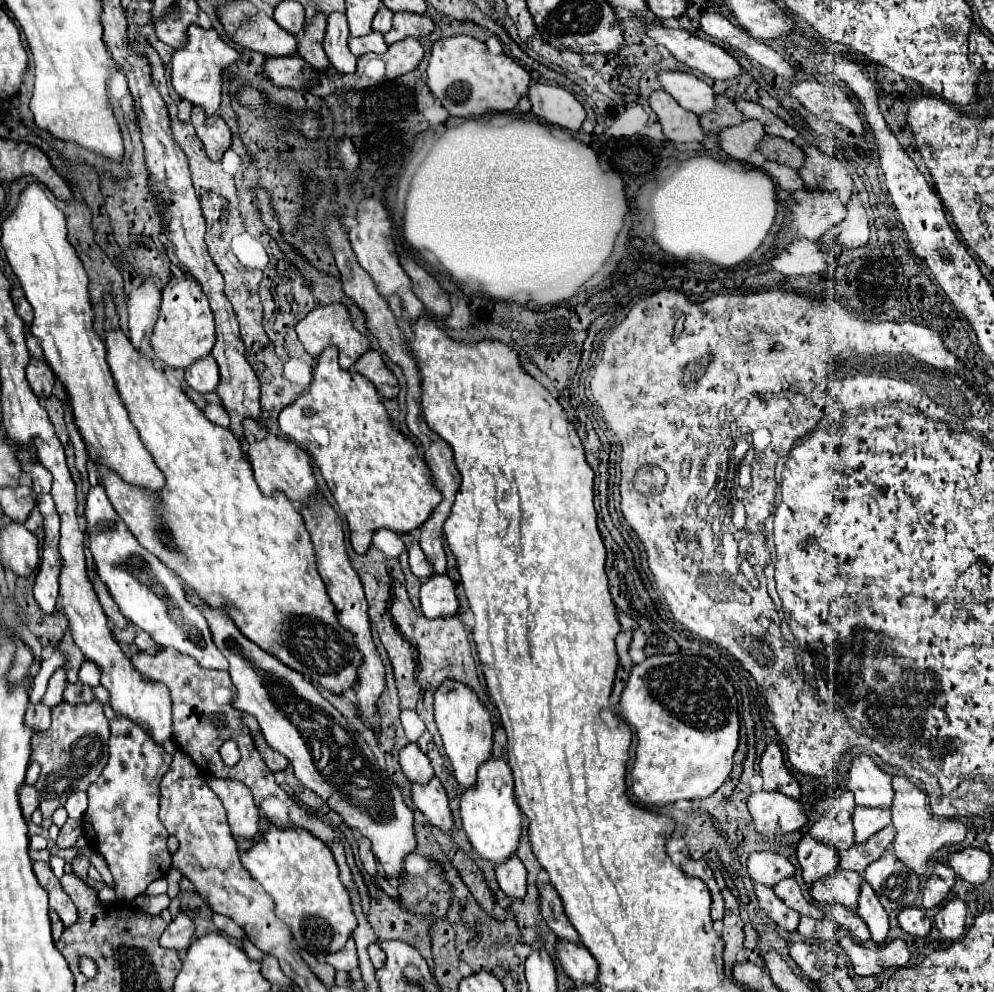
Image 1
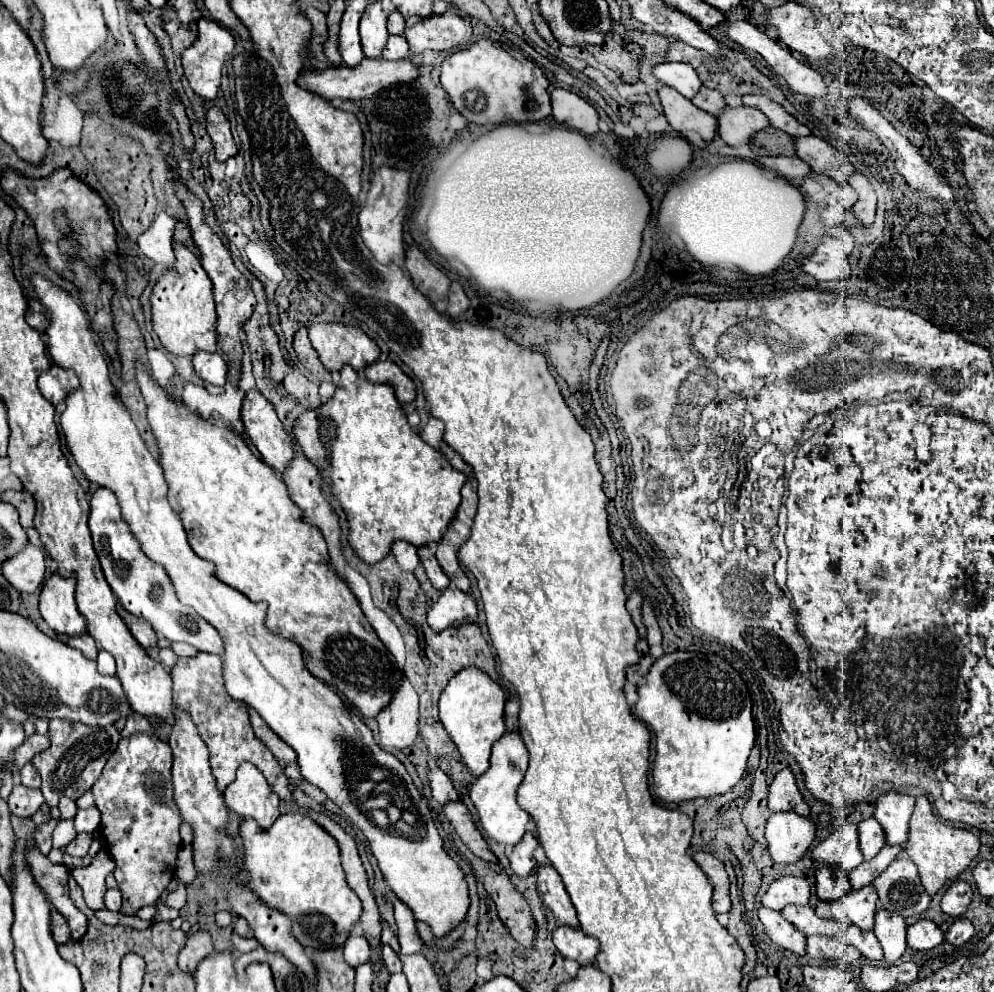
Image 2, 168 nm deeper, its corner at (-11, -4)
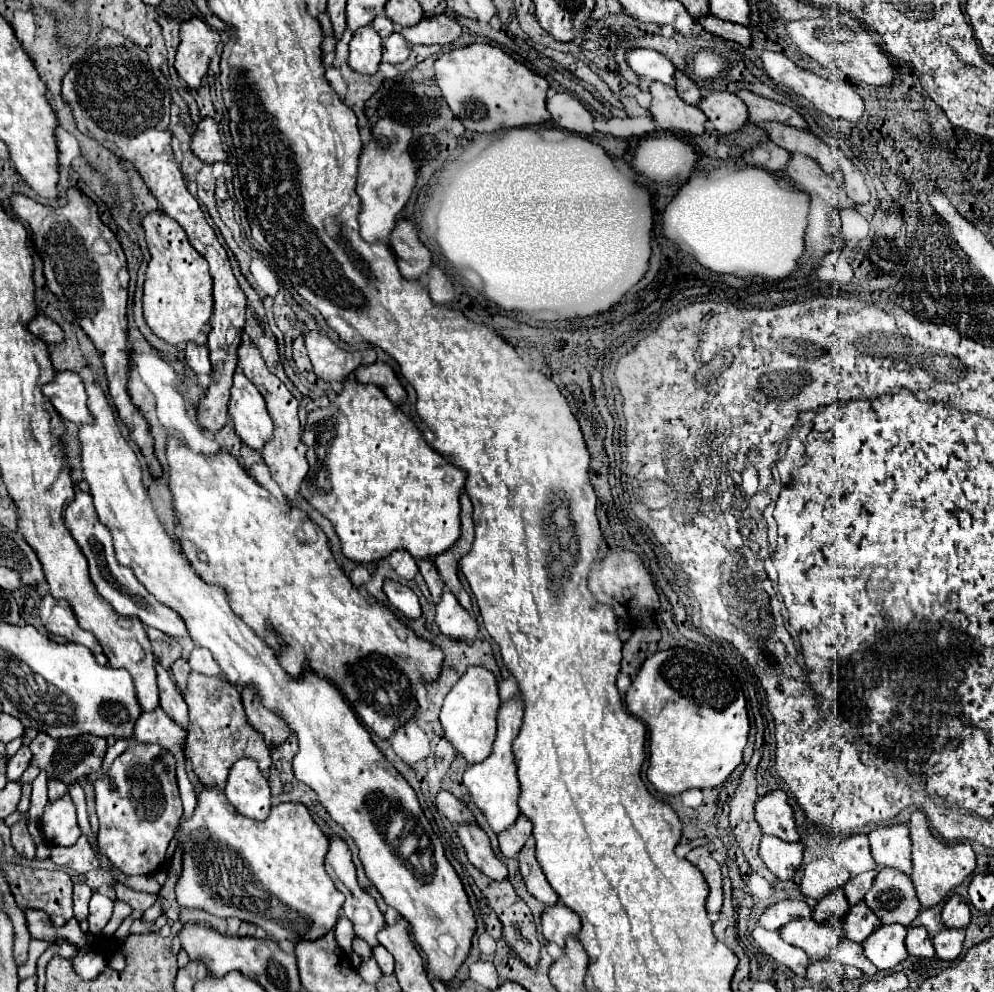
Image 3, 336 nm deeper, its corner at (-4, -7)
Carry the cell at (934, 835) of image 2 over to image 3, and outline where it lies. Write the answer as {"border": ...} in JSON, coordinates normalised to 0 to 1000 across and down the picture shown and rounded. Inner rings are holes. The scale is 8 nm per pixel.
{"border":[[[921,818],[916,822],[914,828],[914,838],[916,838],[916,850],[919,850],[919,880],[916,880],[916,888],[921,892],[923,904],[927,908],[929,914],[939,914],[943,912],[947,906],[951,906],[961,894],[965,894],[973,884],[977,884],[977,880],[981,878],[981,860],[977,856],[975,850],[949,850],[947,846],[943,846],[937,836],[935,830],[931,826],[931,822],[927,818]]]}

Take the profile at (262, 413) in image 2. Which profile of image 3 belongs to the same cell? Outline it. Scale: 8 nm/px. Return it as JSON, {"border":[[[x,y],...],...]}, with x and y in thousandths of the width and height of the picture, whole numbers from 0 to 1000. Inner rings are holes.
{"border":[[[244,376],[234,378],[230,420],[242,445],[248,447],[253,453],[263,455],[267,445],[273,441],[275,424],[269,418],[263,396],[255,390],[255,386]]]}

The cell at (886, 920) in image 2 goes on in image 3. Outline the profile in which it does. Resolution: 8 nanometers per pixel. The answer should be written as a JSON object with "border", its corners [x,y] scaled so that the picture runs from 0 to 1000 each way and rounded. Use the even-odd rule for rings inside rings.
{"border":[[[888,932],[882,936],[882,941],[874,943],[868,951],[870,965],[884,977],[884,979],[894,979],[896,975],[904,973],[906,969],[912,967],[912,957],[910,957],[910,934],[908,932]]]}

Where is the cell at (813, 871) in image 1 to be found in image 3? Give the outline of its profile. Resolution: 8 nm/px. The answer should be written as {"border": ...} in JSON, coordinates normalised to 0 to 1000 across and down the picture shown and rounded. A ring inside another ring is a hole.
{"border":[[[840,896],[838,900],[834,900],[834,904],[828,904],[822,914],[818,916],[818,926],[822,930],[832,930],[832,928],[848,928],[848,924],[854,918],[854,910],[852,904],[848,900],[848,896]]]}

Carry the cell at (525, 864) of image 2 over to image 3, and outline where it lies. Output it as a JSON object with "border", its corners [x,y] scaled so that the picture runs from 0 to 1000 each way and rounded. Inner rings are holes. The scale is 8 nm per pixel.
{"border":[[[524,820],[520,824],[520,828],[512,836],[504,838],[504,842],[502,842],[502,854],[504,854],[506,862],[508,864],[518,864],[524,858],[524,854],[528,852],[530,844],[534,842],[534,836],[536,836],[536,830],[532,828],[532,824],[528,824]]]}

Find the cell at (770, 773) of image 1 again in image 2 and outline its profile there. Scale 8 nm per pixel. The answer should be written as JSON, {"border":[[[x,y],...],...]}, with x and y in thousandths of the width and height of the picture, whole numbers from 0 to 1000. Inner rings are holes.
{"border":[[[789,774],[781,780],[781,784],[775,790],[775,800],[773,800],[773,813],[777,819],[785,819],[785,817],[797,817],[803,821],[813,823],[815,821],[815,813],[809,808],[803,792],[801,792],[801,784],[797,780],[795,774]]]}

